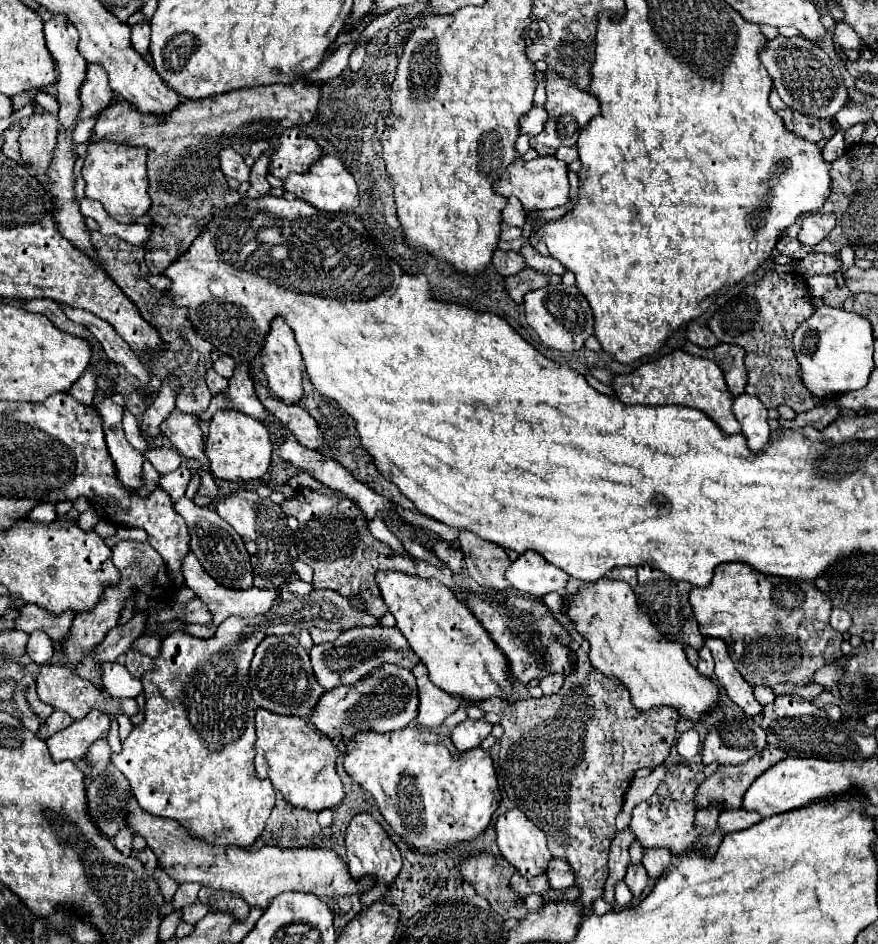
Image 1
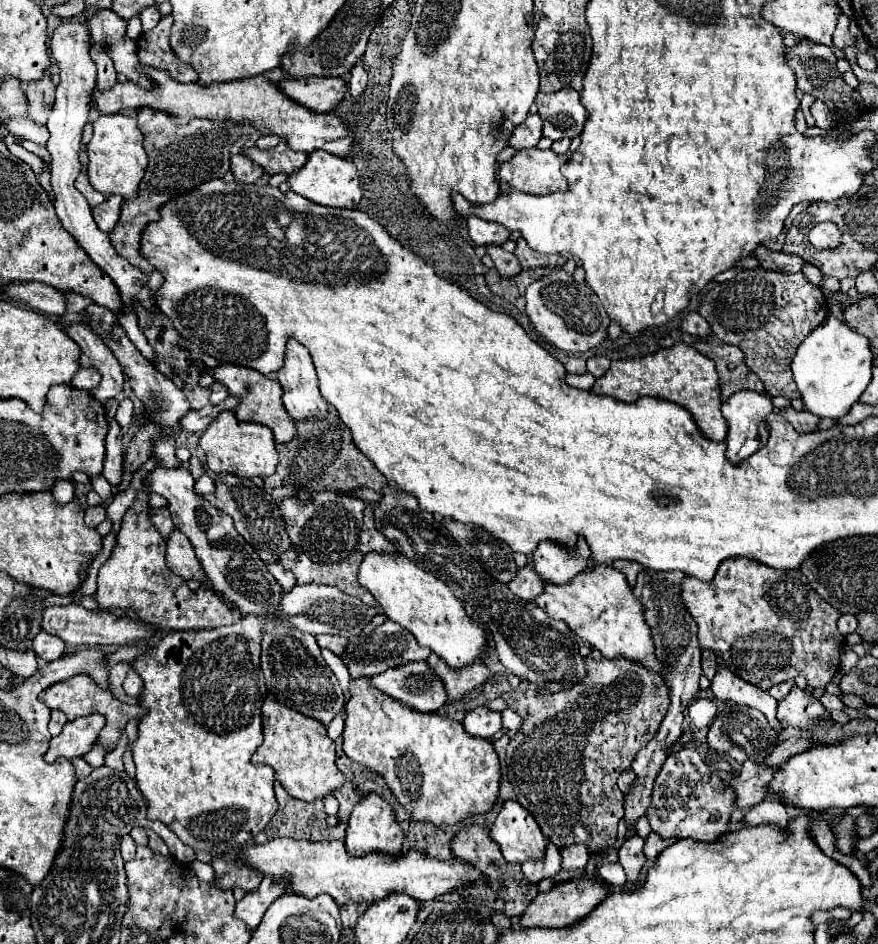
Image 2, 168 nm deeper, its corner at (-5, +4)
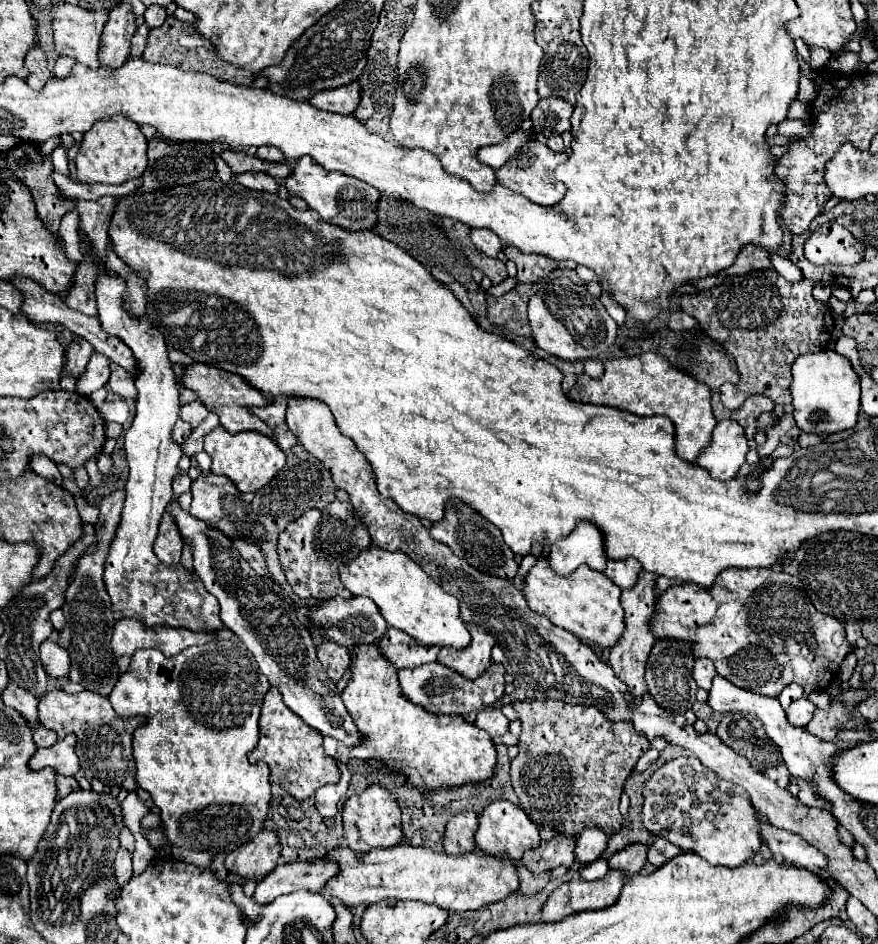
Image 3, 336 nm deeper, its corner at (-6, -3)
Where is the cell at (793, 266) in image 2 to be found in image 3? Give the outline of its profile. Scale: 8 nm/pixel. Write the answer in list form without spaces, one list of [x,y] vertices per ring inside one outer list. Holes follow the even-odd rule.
[[[744,245],[734,261],[732,267],[724,269],[720,275],[728,277],[728,275],[738,275],[738,273],[748,273],[752,269],[770,269],[772,263],[768,259],[768,251],[756,245]]]

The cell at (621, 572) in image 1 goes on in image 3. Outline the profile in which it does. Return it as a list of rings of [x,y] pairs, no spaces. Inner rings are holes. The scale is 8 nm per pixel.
[[[630,557],[630,559],[624,559],[624,561],[614,561],[614,559],[610,559],[604,573],[606,573],[620,589],[630,589],[630,587],[634,587],[640,569],[642,569],[642,565],[640,565],[636,559],[632,559],[632,557]]]

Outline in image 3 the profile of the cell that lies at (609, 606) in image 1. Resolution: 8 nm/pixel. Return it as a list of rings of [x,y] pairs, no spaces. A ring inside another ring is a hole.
[[[540,555],[524,577],[522,593],[532,611],[546,615],[558,627],[570,629],[584,643],[590,641],[602,649],[608,649],[618,643],[618,637],[624,631],[620,589],[604,573],[592,571],[586,565],[578,567],[570,575],[558,575],[552,571],[548,557]]]

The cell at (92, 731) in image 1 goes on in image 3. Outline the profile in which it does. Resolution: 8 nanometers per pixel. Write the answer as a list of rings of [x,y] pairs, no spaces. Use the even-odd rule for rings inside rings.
[[[66,735],[62,741],[48,749],[36,749],[34,757],[28,761],[32,771],[40,771],[44,767],[52,767],[58,775],[76,775],[80,771],[78,755],[74,753],[76,737]]]

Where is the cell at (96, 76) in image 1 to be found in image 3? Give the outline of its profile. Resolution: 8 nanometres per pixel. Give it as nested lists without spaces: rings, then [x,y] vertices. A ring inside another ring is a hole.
[[[122,1],[110,11],[110,19],[102,33],[102,49],[100,49],[100,65],[118,67],[130,55],[130,39],[136,33],[136,15],[132,5]]]

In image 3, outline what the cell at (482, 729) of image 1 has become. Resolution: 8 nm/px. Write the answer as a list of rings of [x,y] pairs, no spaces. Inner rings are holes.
[[[484,709],[478,713],[474,725],[478,729],[484,729],[486,733],[490,733],[490,737],[498,737],[498,735],[504,735],[508,731],[508,719],[504,717],[504,713],[500,709]]]

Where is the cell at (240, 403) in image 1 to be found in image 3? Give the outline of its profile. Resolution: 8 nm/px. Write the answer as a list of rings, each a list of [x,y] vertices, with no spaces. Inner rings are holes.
[[[178,419],[176,421],[176,425],[174,425],[174,429],[172,429],[172,439],[176,441],[176,443],[184,443],[188,437],[190,437],[190,433],[192,433],[192,429],[190,429],[190,425],[186,425],[182,419]]]

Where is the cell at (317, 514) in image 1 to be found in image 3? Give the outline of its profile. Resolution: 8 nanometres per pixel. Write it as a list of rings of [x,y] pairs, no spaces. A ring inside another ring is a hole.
[[[332,501],[326,509],[310,509],[298,521],[290,523],[278,539],[280,565],[294,593],[302,599],[330,599],[344,597],[350,599],[350,591],[342,585],[338,569],[350,563],[362,549],[370,547],[370,535],[366,525],[358,521],[350,503]]]

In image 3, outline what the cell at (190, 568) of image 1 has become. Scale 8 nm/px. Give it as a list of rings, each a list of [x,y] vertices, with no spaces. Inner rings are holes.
[[[164,511],[160,527],[158,527],[158,537],[154,541],[156,557],[166,565],[178,565],[180,555],[182,555],[182,545],[184,545],[184,541],[180,537],[174,517],[168,511]]]

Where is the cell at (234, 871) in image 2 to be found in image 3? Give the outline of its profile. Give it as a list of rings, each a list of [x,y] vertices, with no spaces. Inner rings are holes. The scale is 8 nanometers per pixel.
[[[262,829],[254,839],[244,843],[226,859],[226,869],[240,877],[248,879],[262,879],[266,877],[280,859],[280,841],[276,831]]]

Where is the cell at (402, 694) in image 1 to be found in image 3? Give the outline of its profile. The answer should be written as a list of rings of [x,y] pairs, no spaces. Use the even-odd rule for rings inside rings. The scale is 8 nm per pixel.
[[[438,661],[426,663],[414,669],[402,669],[398,671],[402,693],[416,705],[422,705],[424,709],[432,713],[458,713],[458,715],[468,715],[472,711],[482,711],[496,701],[504,697],[504,665],[492,663],[478,679],[470,681],[456,673],[454,669],[440,665]]]

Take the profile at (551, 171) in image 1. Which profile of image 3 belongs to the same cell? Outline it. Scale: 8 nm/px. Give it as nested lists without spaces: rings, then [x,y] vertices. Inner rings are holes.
[[[530,141],[530,143],[522,145],[522,147],[518,149],[518,153],[516,153],[504,167],[498,169],[496,179],[498,179],[500,185],[512,189],[514,193],[524,195],[524,197],[528,197],[530,201],[534,201],[534,203],[538,203],[538,205],[552,207],[552,205],[560,203],[562,197],[564,197],[564,193],[566,193],[564,183],[556,183],[556,181],[552,179],[552,171],[554,171],[554,167],[556,167],[558,163],[562,163],[562,161],[566,161],[566,159],[568,159],[566,153],[554,153],[554,151],[550,151],[544,143]]]

